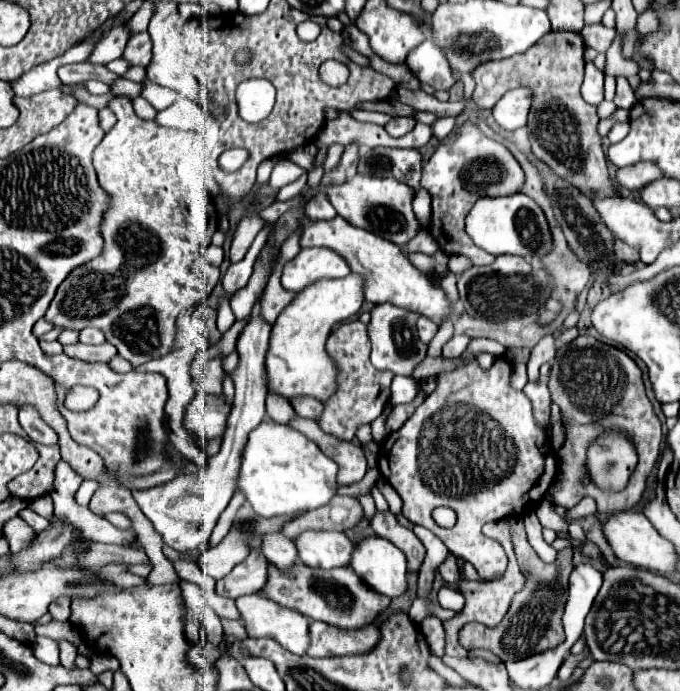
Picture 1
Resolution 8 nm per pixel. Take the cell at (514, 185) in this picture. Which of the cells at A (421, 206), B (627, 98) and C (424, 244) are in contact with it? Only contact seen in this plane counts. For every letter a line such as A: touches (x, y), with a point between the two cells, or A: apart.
A: touches (431, 203)
B: apart
C: touches (433, 238)

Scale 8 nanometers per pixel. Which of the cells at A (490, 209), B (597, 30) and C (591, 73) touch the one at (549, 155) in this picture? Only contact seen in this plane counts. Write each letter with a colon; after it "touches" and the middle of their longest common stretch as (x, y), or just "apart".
A: apart
B: touches (583, 39)
C: touches (580, 88)

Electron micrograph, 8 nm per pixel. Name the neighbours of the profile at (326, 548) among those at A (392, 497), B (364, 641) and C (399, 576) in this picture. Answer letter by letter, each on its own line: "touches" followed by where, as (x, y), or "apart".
A: apart
B: apart
C: touches (352, 554)

